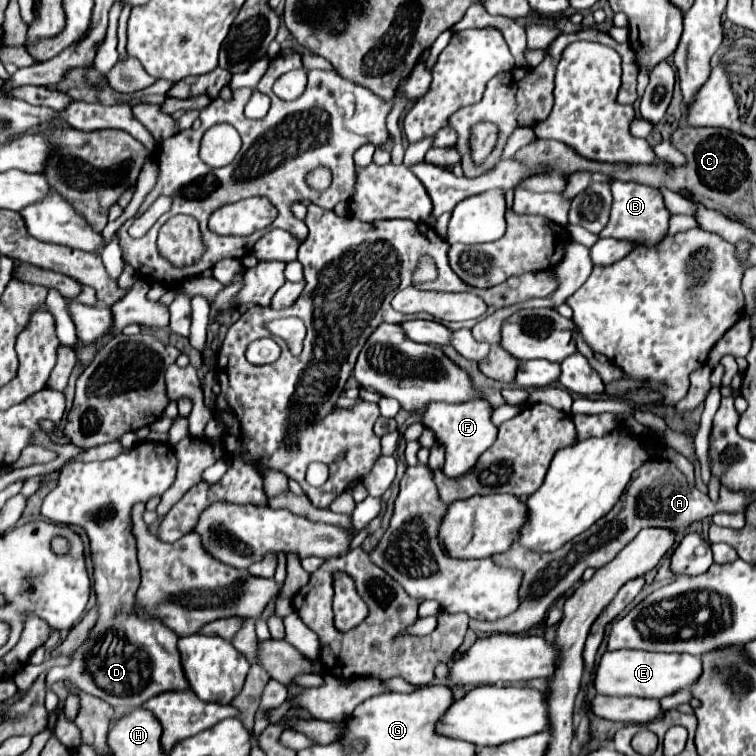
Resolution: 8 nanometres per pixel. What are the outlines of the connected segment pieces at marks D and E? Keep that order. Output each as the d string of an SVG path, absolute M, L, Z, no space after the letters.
M140 442L136 444L134 448L118 454L116 458L110 458L110 460L104 460L104 462L68 462L62 470L60 470L60 478L58 478L58 486L44 498L42 502L42 508L40 508L40 514L52 522L60 522L60 524L80 524L84 526L88 538L90 538L90 552L92 552L92 560L94 560L94 590L96 590L96 596L98 596L98 606L100 606L100 620L98 624L94 626L94 630L90 632L90 638L76 650L76 656L74 656L74 662L68 666L68 668L56 668L52 670L52 680L70 680L74 684L78 684L78 688L82 688L84 692L92 694L92 696L98 696L102 698L104 702L108 702L116 712L130 712L132 708L140 708L144 702L148 702L150 698L162 694L162 692L170 692L170 690L190 690L188 682L186 682L186 676L184 676L184 670L182 670L182 662L180 662L180 652L178 652L178 636L174 636L174 632L166 630L166 626L162 626L160 622L156 622L154 618L142 614L140 610L134 608L134 596L136 596L136 590L138 590L138 584L140 584L140 568L138 568L138 560L136 560L136 538L132 534L132 506L138 504L138 502L148 502L150 498L154 496L162 496L174 482L176 478L176 470L178 470L178 460L174 456L174 450L168 442Z
M618 650L618 652L604 652L604 656L600 658L596 668L594 688L598 694L604 696L640 696L640 698L656 698L656 700L662 698L661 708L667 711L692 699L689 689L682 688L690 688L692 684L698 682L700 676L702 676L702 660L692 654Z

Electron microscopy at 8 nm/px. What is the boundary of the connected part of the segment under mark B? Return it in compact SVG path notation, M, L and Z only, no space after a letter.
M614 180L612 182L612 196L614 196L614 204L612 204L610 222L600 232L600 238L632 240L632 242L644 244L644 246L652 246L664 238L670 212L664 208L664 200L656 188L646 186L646 184L638 184L638 182Z

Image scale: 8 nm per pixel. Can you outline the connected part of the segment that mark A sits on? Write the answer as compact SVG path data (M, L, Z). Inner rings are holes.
M650 460L646 464L652 464L652 474L634 474L634 482L626 486L622 498L618 500L618 506L606 514L606 518L600 518L586 530L586 534L578 534L578 538L572 538L562 548L554 552L534 552L530 548L514 546L508 552L496 554L494 562L502 566L518 566L518 570L524 572L524 582L520 590L522 606L510 614L510 618L502 618L498 622L470 622L472 630L480 630L486 634L520 634L534 624L544 620L546 610L554 604L558 596L562 596L568 588L572 588L584 574L586 568L602 568L606 566L626 544L630 544L636 534L642 528L668 528L674 532L684 532L690 524L702 522L704 518L712 516L714 504L710 498L698 490L694 482L688 482L688 478L670 462L662 460Z

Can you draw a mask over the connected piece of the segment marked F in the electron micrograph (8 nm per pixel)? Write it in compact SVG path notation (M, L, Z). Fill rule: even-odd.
M484 398L466 400L460 404L432 402L428 406L428 410L422 416L422 424L426 428L430 428L432 432L436 432L436 440L440 444L446 444L446 464L442 468L442 472L446 476L456 478L456 476L466 474L466 470L470 470L470 466L474 466L478 456L494 444L498 428L492 424L490 414L492 414L492 406Z

